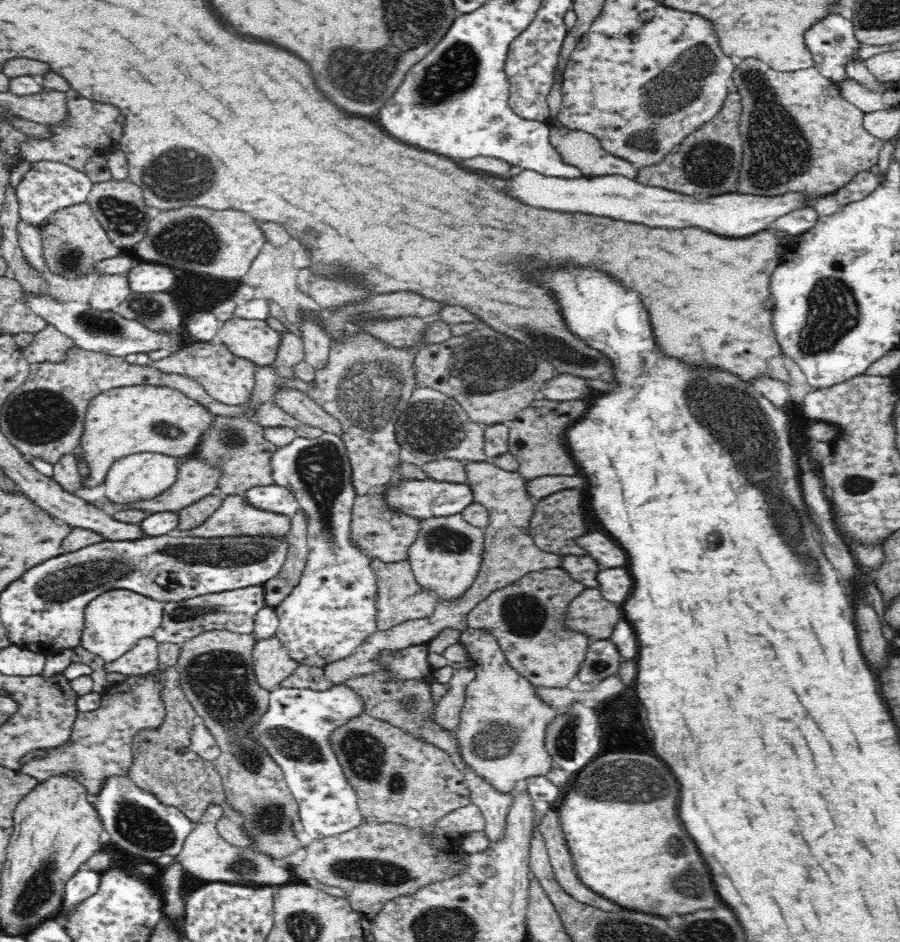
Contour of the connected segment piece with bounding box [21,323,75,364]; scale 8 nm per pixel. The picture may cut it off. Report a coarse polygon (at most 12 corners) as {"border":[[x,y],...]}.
{"border":[[47,323],[21,351],[30,364],[62,362],[72,338]]}

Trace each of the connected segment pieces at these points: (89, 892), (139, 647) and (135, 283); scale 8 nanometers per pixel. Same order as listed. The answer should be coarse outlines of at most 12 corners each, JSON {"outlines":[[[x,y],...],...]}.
{"outlines":[[[85,867],[66,883],[58,916],[68,920],[97,893],[101,873]],[[142,638],[106,673],[144,675],[158,669],[159,642]],[[140,261],[126,274],[134,293],[168,292],[176,271]]]}

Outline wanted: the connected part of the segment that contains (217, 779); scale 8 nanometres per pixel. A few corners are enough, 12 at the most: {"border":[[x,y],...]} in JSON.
{"border":[[176,667],[166,721],[134,742],[129,777],[161,804],[202,820],[242,820],[213,761],[189,750],[197,716]]}

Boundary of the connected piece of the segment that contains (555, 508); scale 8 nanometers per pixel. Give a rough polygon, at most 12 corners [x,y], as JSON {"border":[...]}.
{"border":[[580,489],[536,501],[535,545],[560,557],[588,555],[590,532]]}

